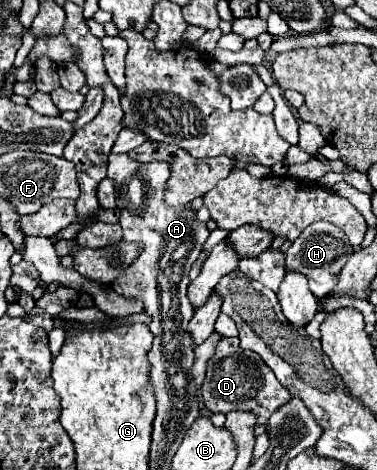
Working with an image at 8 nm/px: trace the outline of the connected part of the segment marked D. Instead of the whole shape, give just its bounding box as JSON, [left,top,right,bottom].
[201,338,291,424]

